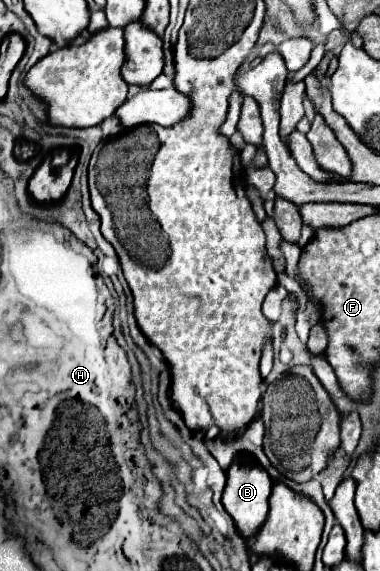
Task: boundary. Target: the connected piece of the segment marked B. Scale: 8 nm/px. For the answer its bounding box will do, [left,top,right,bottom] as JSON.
[222,465,272,541]

